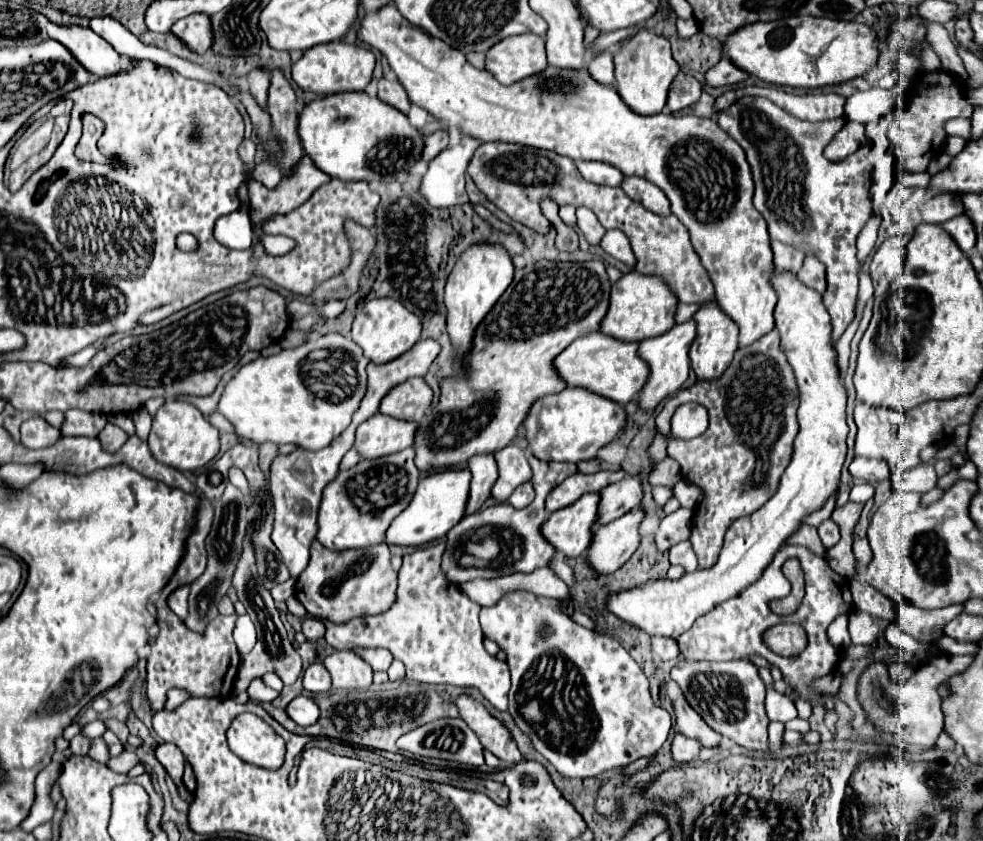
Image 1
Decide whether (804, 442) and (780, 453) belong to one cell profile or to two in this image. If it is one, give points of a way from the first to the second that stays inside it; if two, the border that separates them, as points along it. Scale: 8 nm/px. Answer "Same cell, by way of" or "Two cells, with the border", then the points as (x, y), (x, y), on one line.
Two cells, with the border (763, 505), (777, 491), (783, 471), (785, 471), (791, 460), (792, 444), (795, 440), (796, 432), (799, 430), (796, 416), (799, 404), (798, 388)

